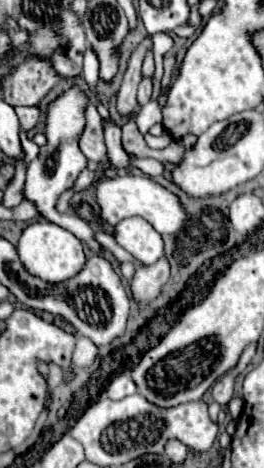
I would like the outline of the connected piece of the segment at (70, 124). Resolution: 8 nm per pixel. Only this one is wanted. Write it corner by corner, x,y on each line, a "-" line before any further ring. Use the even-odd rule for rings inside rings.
71,86
67,92
57,96
49,108
47,108
47,118
45,118
45,146
41,146
41,152
37,154
35,160
31,160
27,168
27,180
25,180
25,198
33,200
37,204
37,210
41,216
45,216
49,222
59,224
61,228
67,228
73,236
77,236
81,242
85,242
95,254
103,254
105,248
95,240
95,232
91,226
81,222
79,218
67,218
65,214
59,214
55,210
55,202
59,196
77,180
77,176
87,168
87,156
83,156
79,148
79,136
83,134
85,128
85,110
87,104
95,100
89,92
85,92
81,86

